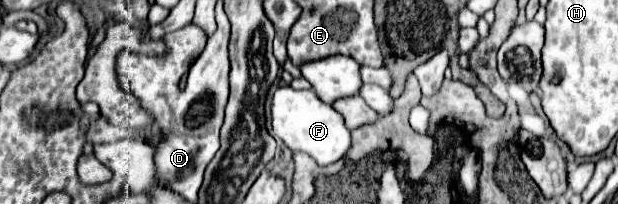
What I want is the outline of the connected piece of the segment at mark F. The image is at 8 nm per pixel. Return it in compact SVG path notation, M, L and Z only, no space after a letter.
M280 86L270 104L272 112L272 136L282 140L292 152L306 152L318 166L328 166L340 160L350 148L350 130L344 126L344 118L324 104L312 90L294 90L292 86Z

